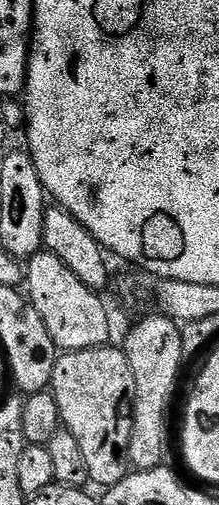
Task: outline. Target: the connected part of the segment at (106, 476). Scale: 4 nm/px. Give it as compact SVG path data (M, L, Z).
M107 345L59 354L49 390L56 401L56 409L60 409L62 427L76 437L76 442L84 452L84 465L88 465L90 483L99 483L102 489L116 486L131 470L128 445L134 420L134 378L125 350L118 348L117 351L114 345Z

